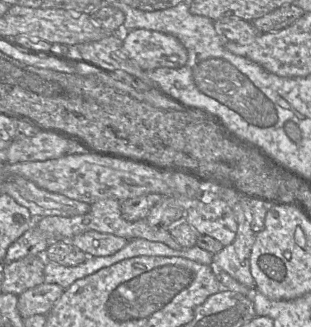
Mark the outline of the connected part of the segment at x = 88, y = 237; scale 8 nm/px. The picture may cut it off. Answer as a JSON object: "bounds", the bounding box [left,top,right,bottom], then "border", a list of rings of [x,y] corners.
{"bounds":[70,231,127,256],"border":[[[87,231],[74,236],[70,242],[88,256],[110,256],[121,250],[127,240],[122,237],[97,231]]]}

